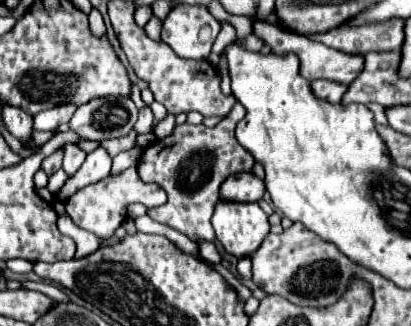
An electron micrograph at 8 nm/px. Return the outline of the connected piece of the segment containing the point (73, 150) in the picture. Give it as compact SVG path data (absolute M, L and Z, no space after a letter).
M66 145L64 149L64 163L62 163L62 169L68 173L68 175L74 175L78 171L78 167L84 163L86 159L86 153L78 147L78 145Z

